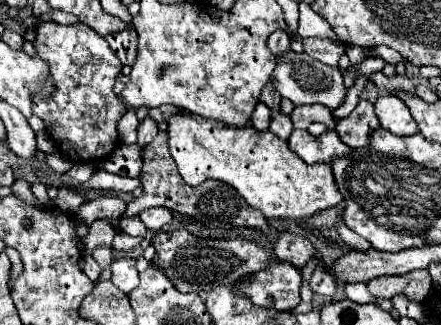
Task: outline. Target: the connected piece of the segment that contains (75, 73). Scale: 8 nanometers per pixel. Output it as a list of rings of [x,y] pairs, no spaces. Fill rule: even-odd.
[[[39,23],[33,45],[37,55],[49,63],[57,87],[53,97],[33,97],[33,113],[45,121],[47,133],[57,151],[71,163],[89,163],[107,157],[119,143],[117,123],[127,111],[113,91],[115,77],[121,71],[121,61],[107,41],[83,23]]]

